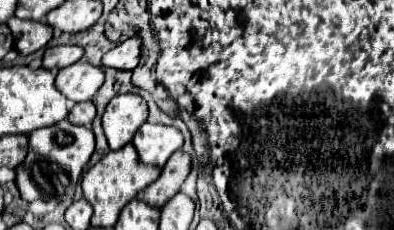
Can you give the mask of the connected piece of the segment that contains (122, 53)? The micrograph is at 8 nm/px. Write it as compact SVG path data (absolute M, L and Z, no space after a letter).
M139 37L125 39L123 43L115 45L109 53L103 55L103 65L113 69L135 69L141 59L141 43L143 41Z

